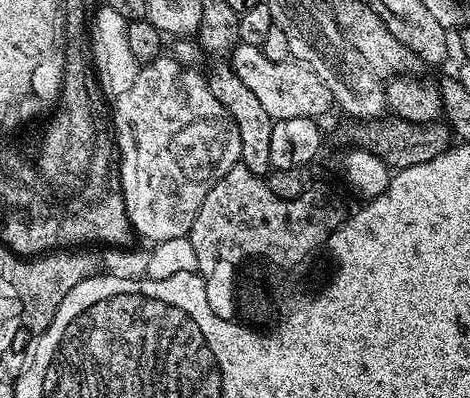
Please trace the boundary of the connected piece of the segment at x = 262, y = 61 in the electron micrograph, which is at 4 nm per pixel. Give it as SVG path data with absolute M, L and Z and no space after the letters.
M235 45L232 51L234 63L232 69L238 79L248 84L248 90L260 104L264 104L264 112L276 120L292 120L292 116L321 119L321 114L332 106L332 91L325 77L314 71L313 65L287 60L277 62L268 60L260 46Z

